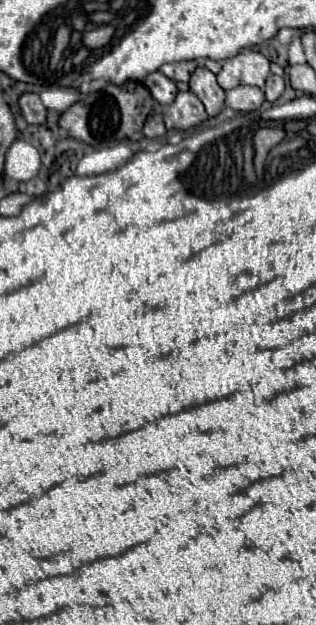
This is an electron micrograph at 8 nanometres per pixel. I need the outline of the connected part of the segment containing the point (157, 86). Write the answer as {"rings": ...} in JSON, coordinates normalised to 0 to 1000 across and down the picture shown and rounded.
{"rings":[[[478,115],[478,118],[453,128],[453,138],[459,138],[459,141],[478,147],[478,154],[484,154],[503,166],[516,166],[516,170],[541,166],[541,163],[554,160],[554,154],[560,154],[560,138],[554,138],[554,131],[535,128],[528,122],[516,122],[509,115]]]}

